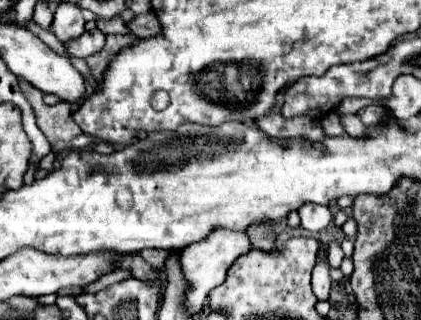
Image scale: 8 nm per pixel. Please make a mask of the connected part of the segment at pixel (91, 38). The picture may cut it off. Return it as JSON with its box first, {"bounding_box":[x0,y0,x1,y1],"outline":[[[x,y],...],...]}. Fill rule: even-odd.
{"bounding_box":[66,29,104,59],"outline":[[[98,29],[84,31],[82,37],[76,37],[76,41],[70,41],[70,45],[66,45],[66,51],[70,57],[86,59],[104,47],[104,39],[104,33],[100,33]]]}

